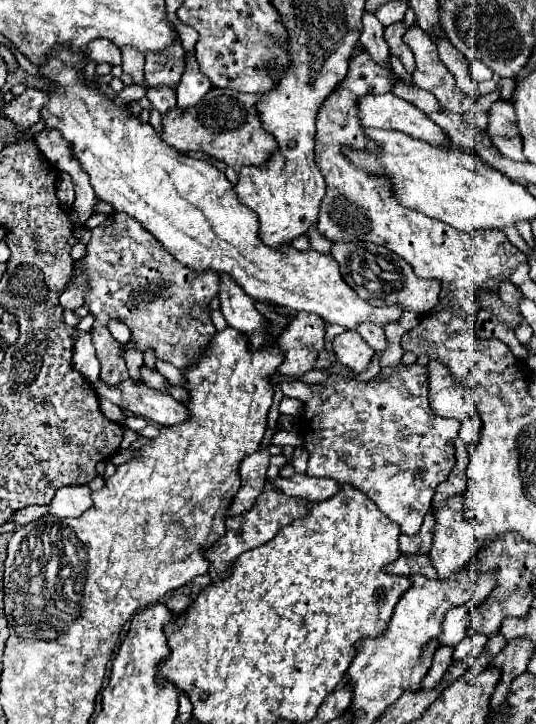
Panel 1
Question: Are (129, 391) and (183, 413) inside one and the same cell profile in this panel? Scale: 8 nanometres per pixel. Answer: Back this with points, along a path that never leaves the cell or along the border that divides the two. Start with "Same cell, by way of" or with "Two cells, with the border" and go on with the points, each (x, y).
Same cell, by way of (144, 394), (180, 410)

